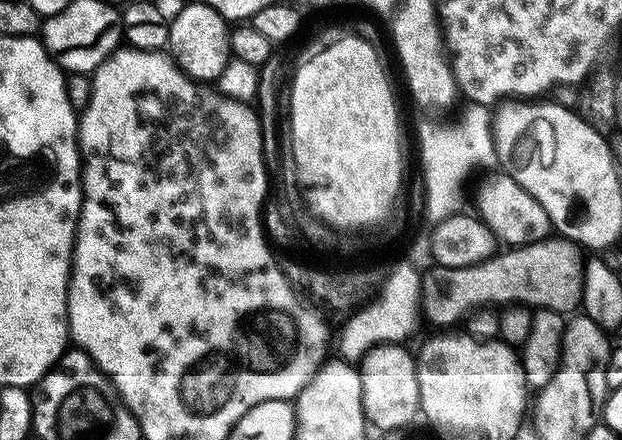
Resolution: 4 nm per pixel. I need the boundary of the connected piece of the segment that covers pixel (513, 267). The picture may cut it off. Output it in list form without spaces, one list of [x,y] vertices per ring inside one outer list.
[[[549,237],[505,251],[508,252],[499,252],[466,268],[435,266],[433,272],[425,272],[421,278],[421,308],[425,320],[434,325],[452,325],[472,311],[496,303],[529,306],[563,315],[581,306],[586,259],[579,244],[563,237]]]

